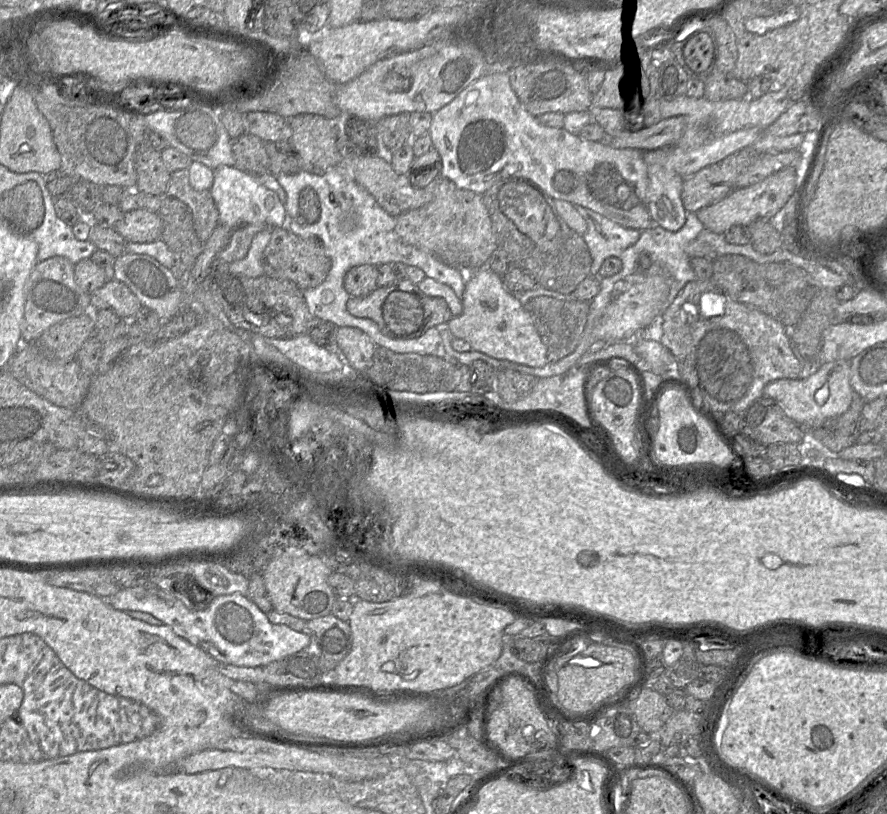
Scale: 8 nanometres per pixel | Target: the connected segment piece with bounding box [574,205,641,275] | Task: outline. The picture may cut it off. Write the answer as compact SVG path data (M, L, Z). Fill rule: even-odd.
M574 206L587 223L583 238L592 257L592 275L598 273L606 258L620 257L641 235L641 230L623 227L591 209Z

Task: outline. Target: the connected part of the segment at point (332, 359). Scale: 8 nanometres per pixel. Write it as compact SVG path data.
M309 335L291 339L266 337L266 341L290 359L295 368L305 373L328 373L343 368L335 353L317 345Z

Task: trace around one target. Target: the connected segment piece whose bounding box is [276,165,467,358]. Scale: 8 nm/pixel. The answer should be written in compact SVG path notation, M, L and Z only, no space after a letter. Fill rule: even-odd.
M343 165L334 166L322 175L301 170L294 175L276 176L276 179L286 193L284 229L303 239L318 240L332 262L326 279L319 286L303 290L310 313L336 327L359 328L377 347L401 354L416 353L444 358L445 349L440 334L443 326L432 327L418 338L395 339L384 335L373 320L351 315L347 310L347 301L351 296L344 287L344 277L355 266L402 262L417 266L427 277L450 286L461 299L467 282L466 271L446 265L435 255L403 242L396 233L396 216L386 212Z

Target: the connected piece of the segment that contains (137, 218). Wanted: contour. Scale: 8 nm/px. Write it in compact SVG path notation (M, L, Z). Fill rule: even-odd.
M141 208L123 213L114 229L127 242L151 243L161 238L162 220L158 212Z

